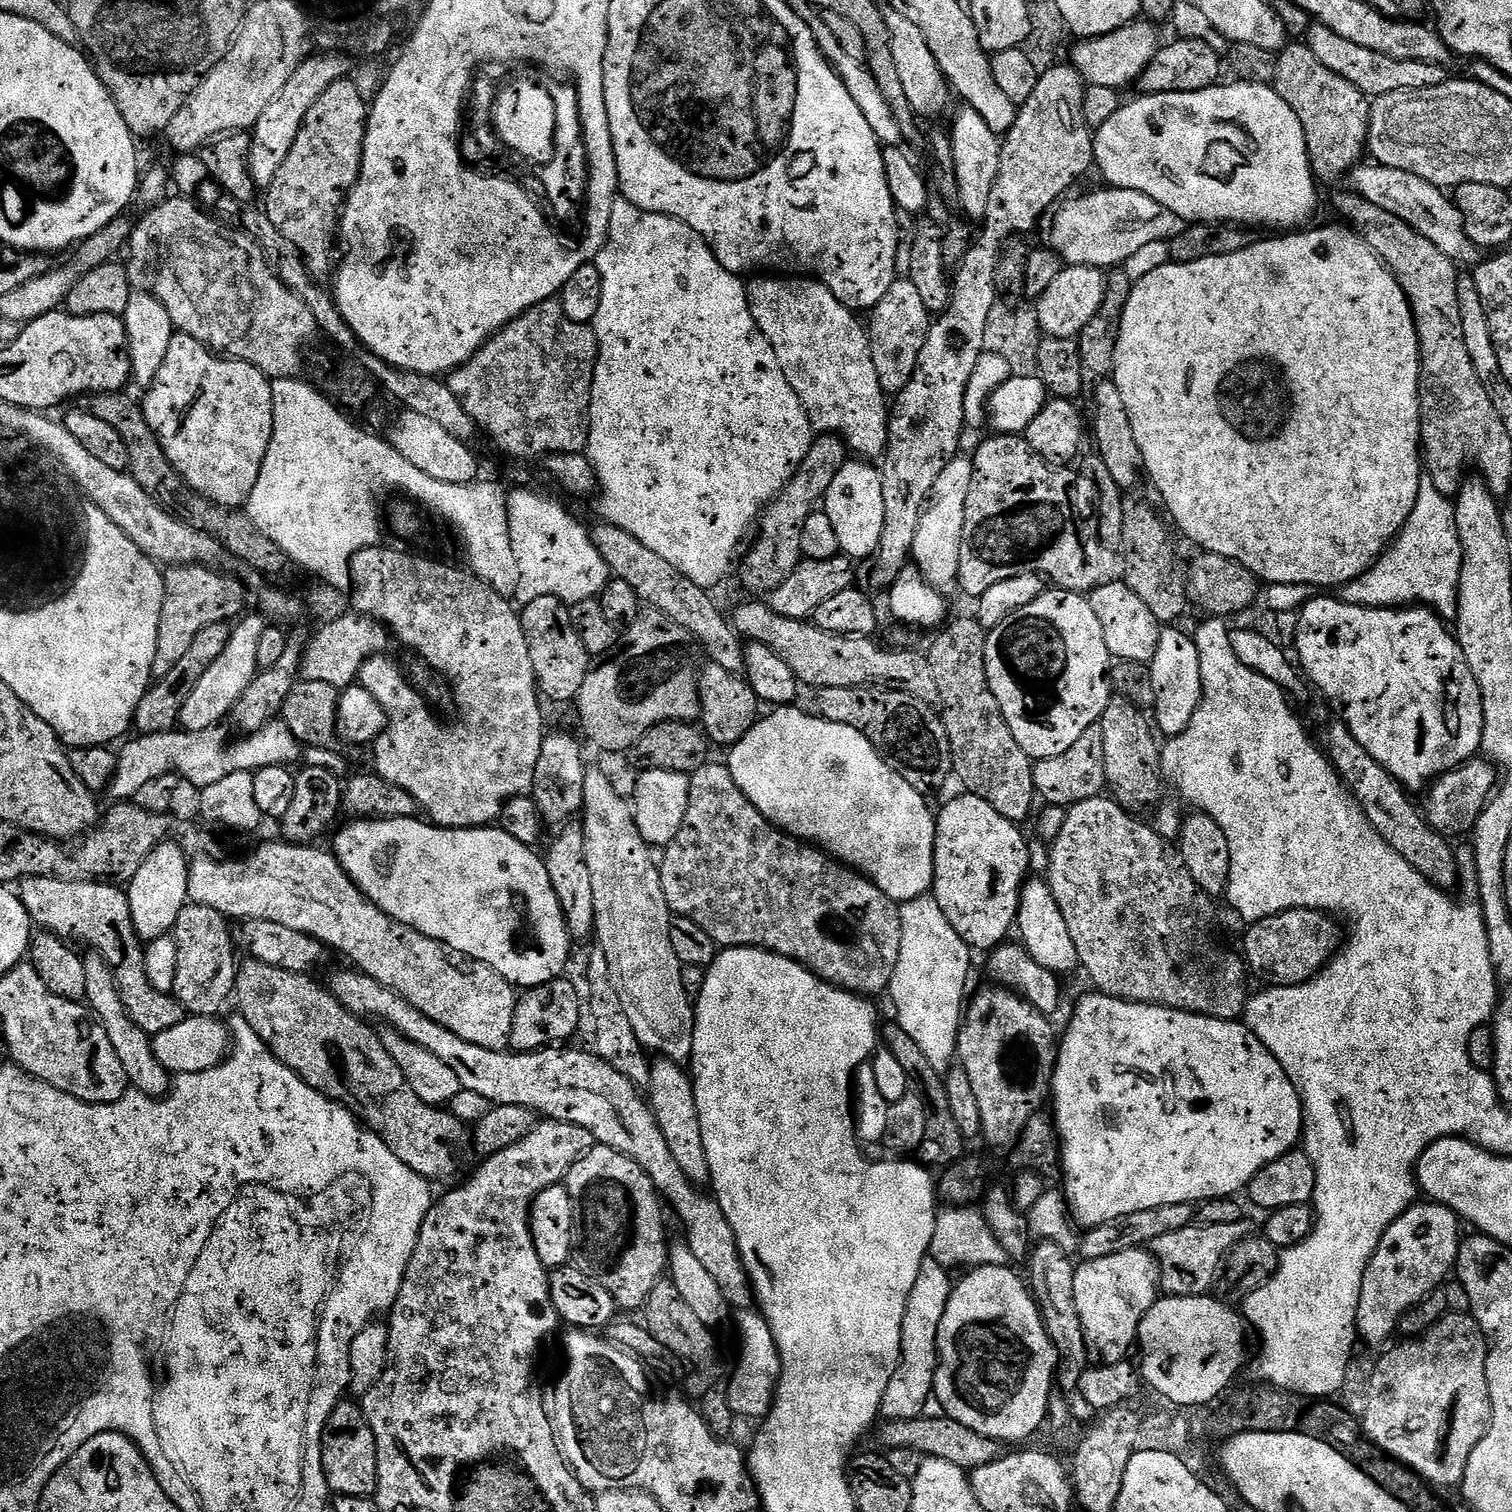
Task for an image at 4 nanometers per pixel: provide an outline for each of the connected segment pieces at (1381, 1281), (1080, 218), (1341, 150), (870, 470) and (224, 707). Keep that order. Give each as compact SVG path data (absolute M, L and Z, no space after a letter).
M1417 1202L1399 1216L1386 1230L1386 1234L1378 1242L1378 1250L1374 1258L1366 1266L1366 1274L1362 1278L1362 1294L1358 1302L1356 1315L1356 1330L1361 1341L1365 1340L1370 1347L1379 1344L1387 1345L1393 1335L1397 1335L1401 1318L1415 1304L1420 1304L1430 1293L1441 1287L1440 1283L1447 1278L1456 1267L1456 1256L1460 1253L1462 1235L1460 1236L1461 1221L1456 1213L1441 1204Z
M1104 186L1101 192L1080 196L1065 208L1055 209L1052 229L1048 232L1050 248L1068 266L1086 266L1112 270L1122 266L1132 254L1150 243L1173 240L1186 226L1173 211L1158 206L1152 198L1136 190Z
M1285 43L1275 62L1275 90L1302 124L1313 173L1320 178L1351 173L1361 159L1360 148L1362 152L1368 140L1370 104L1364 93L1338 74L1326 70L1326 66L1314 58L1307 43Z
M849 459L834 474L834 482L830 482L830 490L822 501L822 511L829 516L830 523L840 543L840 552L861 562L875 557L876 547L882 538L882 478L881 469L859 459Z
M260 614L247 616L232 628L232 637L230 642L226 642L226 650L218 654L214 666L210 666L210 670L206 670L206 674L198 678L198 686L190 690L190 698L186 698L186 706L182 706L180 715L179 727L183 731L201 732L223 725L223 720L227 721L231 717L232 707L236 705L238 698L242 698L246 686L250 686L255 678L258 671L258 640L262 638L266 620Z

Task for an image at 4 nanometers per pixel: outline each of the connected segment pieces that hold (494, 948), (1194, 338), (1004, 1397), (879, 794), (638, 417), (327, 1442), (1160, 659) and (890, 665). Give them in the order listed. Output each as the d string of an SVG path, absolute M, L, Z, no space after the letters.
M420 818L348 823L352 824L336 836L336 861L360 893L390 919L418 930L418 934L438 941L453 953L461 952L456 953L461 957L490 966L520 990L537 988L565 975L570 945L568 927L544 861L532 853L535 851L529 845L510 838L499 826L441 828Z
M1347 227L1316 228L1296 230L1291 234L1280 234L1277 240L1260 240L1249 243L1248 247L1238 250L1238 254L1226 254L1214 258L1202 258L1198 262L1173 264L1167 262L1153 273L1133 283L1129 300L1124 311L1119 316L1120 333L1117 336L1117 348L1114 350L1113 368L1110 375L1111 383L1118 386L1118 394L1122 396L1122 406L1130 418L1130 430L1134 432L1134 442L1140 451L1140 463L1143 471L1152 479L1158 495L1164 499L1168 512L1172 515L1171 523L1184 531L1188 540L1197 544L1197 549L1213 552L1222 558L1230 558L1246 570L1255 574L1257 581L1265 585L1273 584L1306 584L1313 590L1319 588L1336 588L1358 579L1367 572L1382 553L1388 551L1393 540L1404 529L1404 523L1410 518L1414 510L1414 502L1418 498L1418 490L1422 479L1422 449L1420 447L1420 339L1416 334L1416 323L1408 305L1408 299L1398 286L1391 272L1373 256L1372 252L1363 244L1358 236Z
M999 1264L998 1266L982 1266L963 1273L961 1280L955 1281L950 1302L946 1302L946 1314L942 1314L942 1326L938 1326L938 1338L936 1339L936 1386L934 1398L942 1402L943 1415L949 1420L962 1422L962 1426L970 1426L978 1434L982 1434L991 1440L1007 1442L1007 1440L1024 1440L1032 1436L1041 1427L1045 1427L1048 1419L1048 1401L1054 1395L1054 1373L1056 1371L1056 1351L1050 1342L1050 1338L1044 1329L1044 1323L1040 1317L1040 1311L1036 1305L1036 1299L1025 1281L1015 1272L1015 1267Z
M780 706L768 717L757 719L756 725L750 729L739 742L731 745L732 752L726 757L726 763L734 782L746 794L749 802L758 809L771 824L776 825L781 832L787 832L790 836L795 836L797 840L802 840L806 844L813 845L820 849L821 852L832 857L833 860L849 867L854 872L870 881L882 894L886 894L894 901L903 902L916 899L919 896L927 896L932 891L934 882L934 842L936 841L936 817L933 809L928 809L929 801L910 782L902 779L890 766L886 766L884 759L876 752L876 747L863 736L858 734L850 726L835 724L829 720L822 720L815 714L806 713L800 709L800 706Z
M617 198L614 202L606 232L608 241L605 242L604 249L594 256L596 269L602 278L602 298L598 302L598 314L594 321L598 351L592 379L592 397L588 407L586 449L598 485L599 519L632 534L638 542L664 558L690 582L696 583L700 588L712 590L715 584L720 584L727 578L731 568L733 571L734 561L737 559L736 547L747 534L748 527L757 523L760 513L790 482L802 458L806 458L814 439L812 424L790 382L786 382L770 342L766 342L750 314L745 281L740 281L743 279L737 273L727 272L716 261L716 256L697 232L690 230L690 226L686 226L681 220L646 212L623 198Z
M359 1403L337 1404L330 1418L324 1424L322 1434L322 1466L326 1474L329 1493L336 1496L375 1497L378 1478L376 1439L370 1430L364 1409Z
M1176 626L1165 627L1158 638L1158 651L1154 653L1150 667L1154 682L1155 727L1164 738L1182 734L1182 730L1190 726L1190 718L1194 718L1200 699L1204 696L1202 662L1195 639L1189 633L1187 636L1186 633L1179 632Z
M767 603L744 604L736 613L730 616L730 623L736 630L742 630L743 635L749 641L765 644L794 670L797 681L801 685L809 684L812 690L821 688L833 688L834 686L846 686L847 688L863 688L871 686L874 688L887 688L889 690L899 690L918 698L924 704L933 706L939 705L940 695L938 694L938 685L934 682L934 670L930 670L930 662L927 655L920 656L913 650L901 650L895 646L883 648L880 644L875 644L875 639L867 636L839 636L830 634L824 630L818 630L816 625L808 620L795 620L794 618L782 618L780 614L774 614L772 608Z

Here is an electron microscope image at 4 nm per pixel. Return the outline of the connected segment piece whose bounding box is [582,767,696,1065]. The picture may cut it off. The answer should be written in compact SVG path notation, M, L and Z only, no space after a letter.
M589 767L585 771L584 782L584 805L582 809L582 825L584 827L584 838L586 842L586 866L590 870L590 879L594 885L594 918L596 919L596 927L594 929L594 940L597 940L598 950L606 958L606 966L610 966L610 978L612 979L612 989L618 994L618 1002L622 1002L622 1010L626 1010L626 1018L630 1018L630 1026L634 1026L634 1034L638 1034L638 1042L640 1047L649 1053L655 1054L657 1057L665 1060L671 1060L675 1064L683 1065L692 1059L692 1047L694 1046L694 1022L696 1021L696 1013L694 1011L693 1001L686 994L686 990L682 990L682 965L678 954L674 954L674 946L670 946L670 922L673 913L668 911L668 903L662 894L662 882L660 881L660 870L657 861L652 861L654 855L653 849L642 838L642 834L638 834L638 826L632 818L632 810L627 799L624 800L616 793L616 788L612 785L612 780L604 772Z

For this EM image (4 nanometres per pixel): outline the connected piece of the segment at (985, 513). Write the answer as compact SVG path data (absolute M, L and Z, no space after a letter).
M992 434L989 440L984 440L976 448L976 456L971 457L972 481L970 490L966 494L966 514L964 515L964 529L962 530L962 542L960 543L960 565L958 566L958 588L966 595L978 598L994 586L994 582L1006 582L1006 578L1018 578L1018 574L1034 574L1051 582L1055 587L1064 589L1065 592L1091 593L1098 580L1094 569L1088 565L1088 536L1086 530L1091 529L1097 505L1096 485L1091 477L1080 476L1070 468L1051 468L1040 457L1036 456L1028 448L1027 442L1019 435Z

